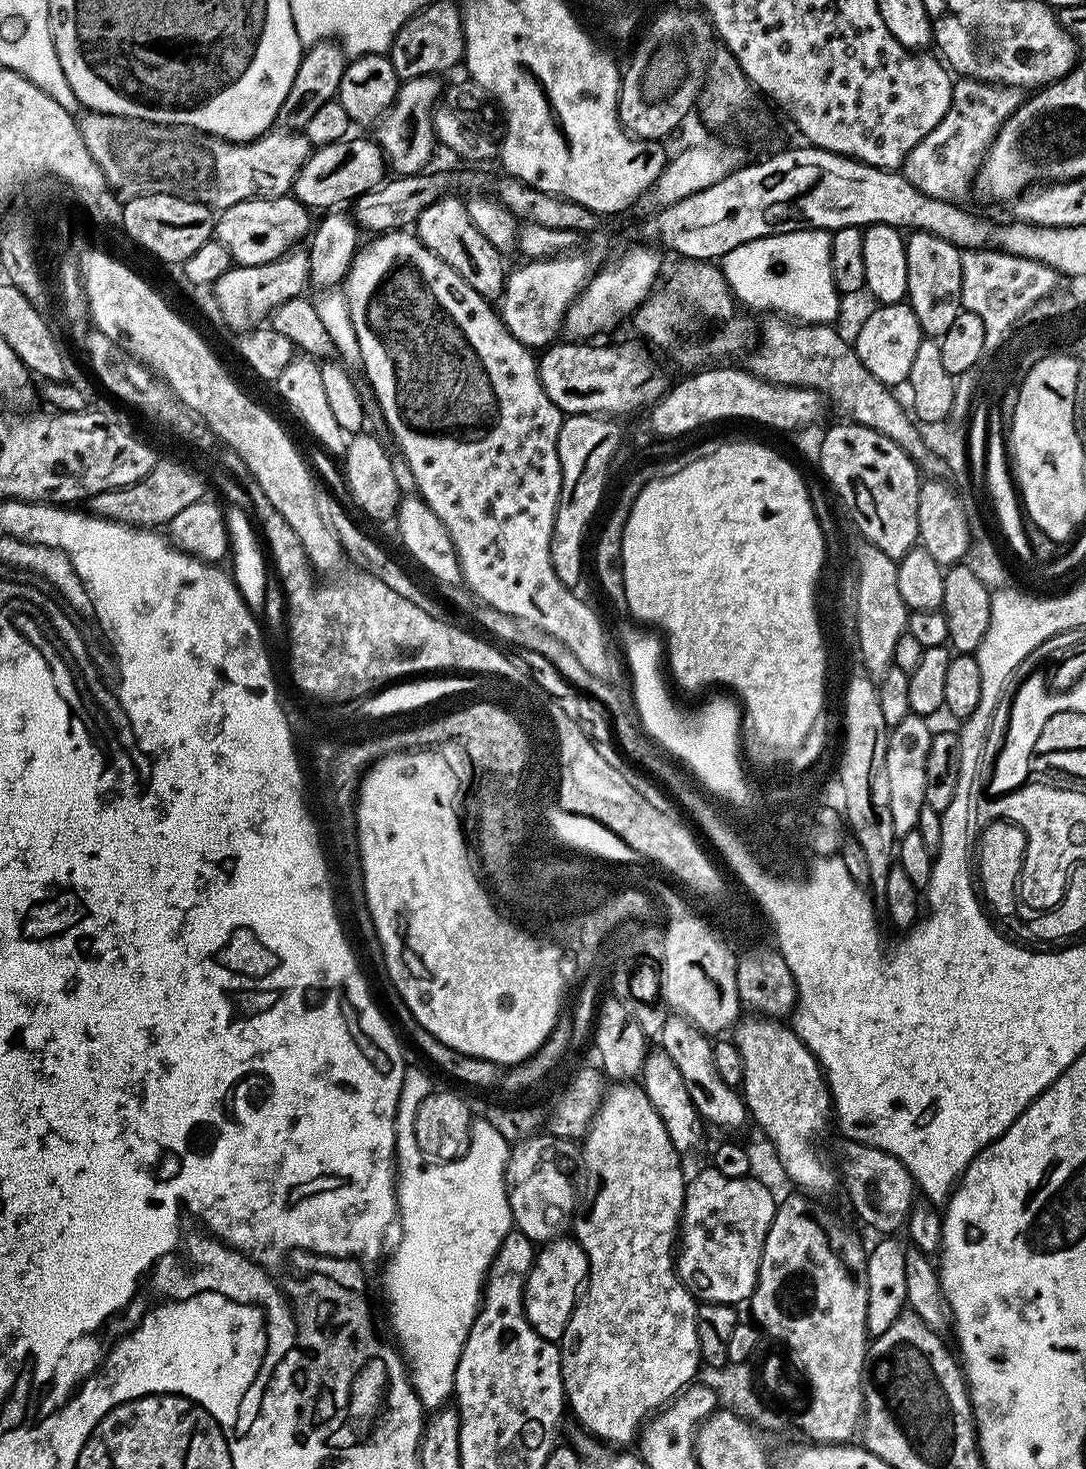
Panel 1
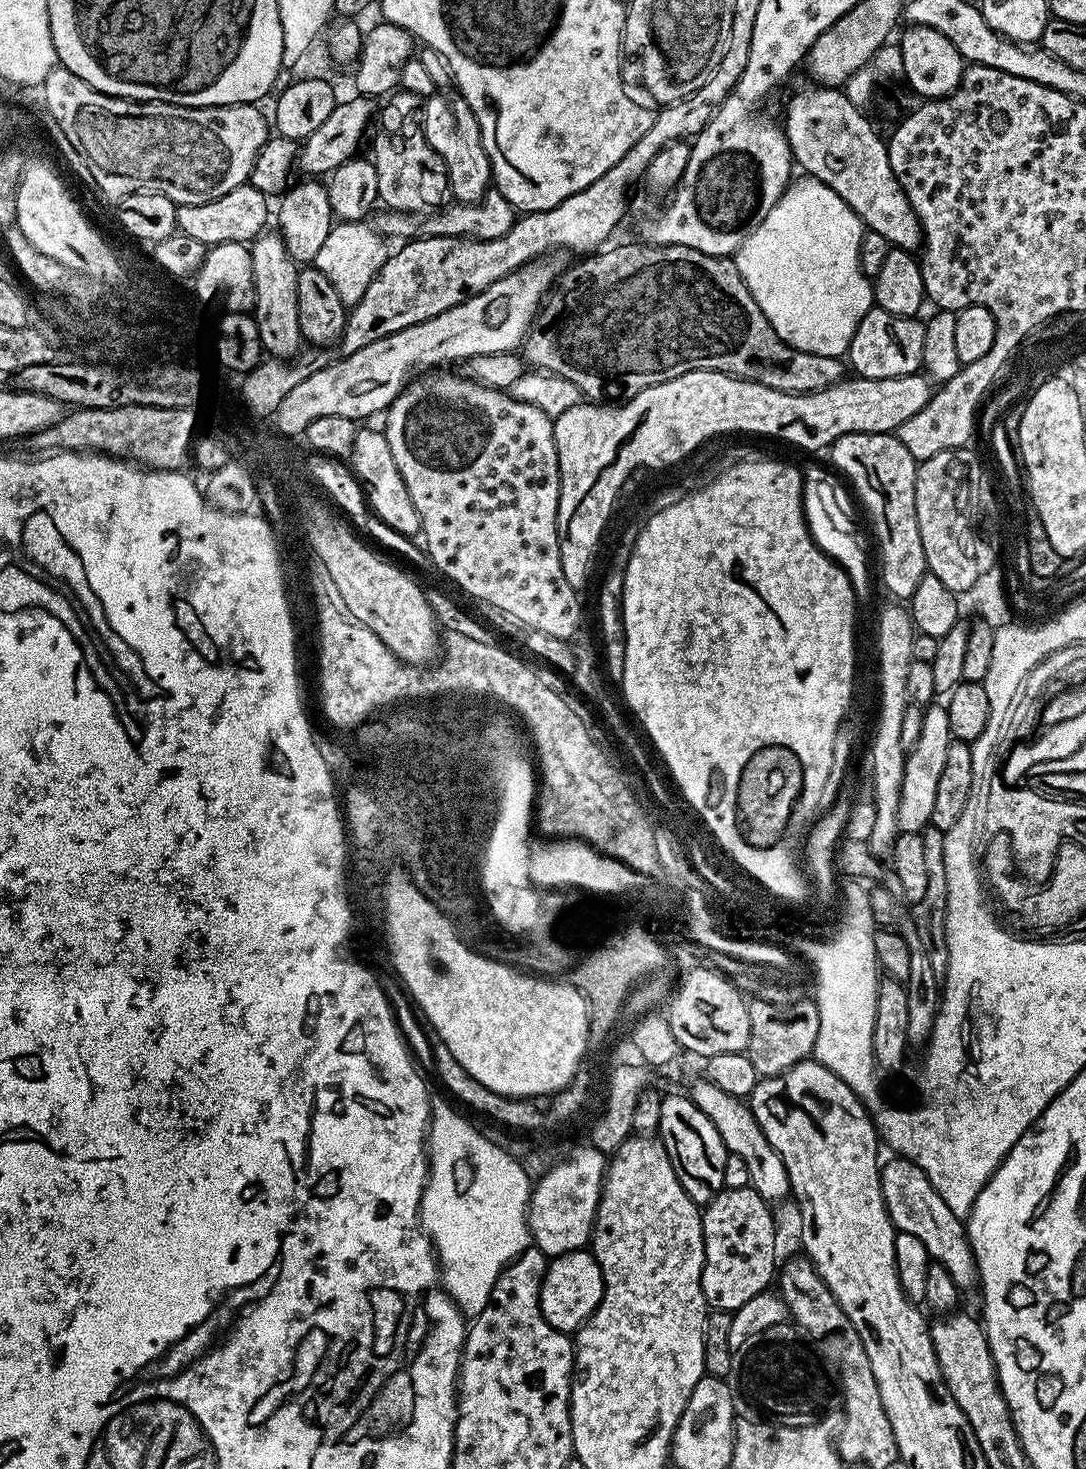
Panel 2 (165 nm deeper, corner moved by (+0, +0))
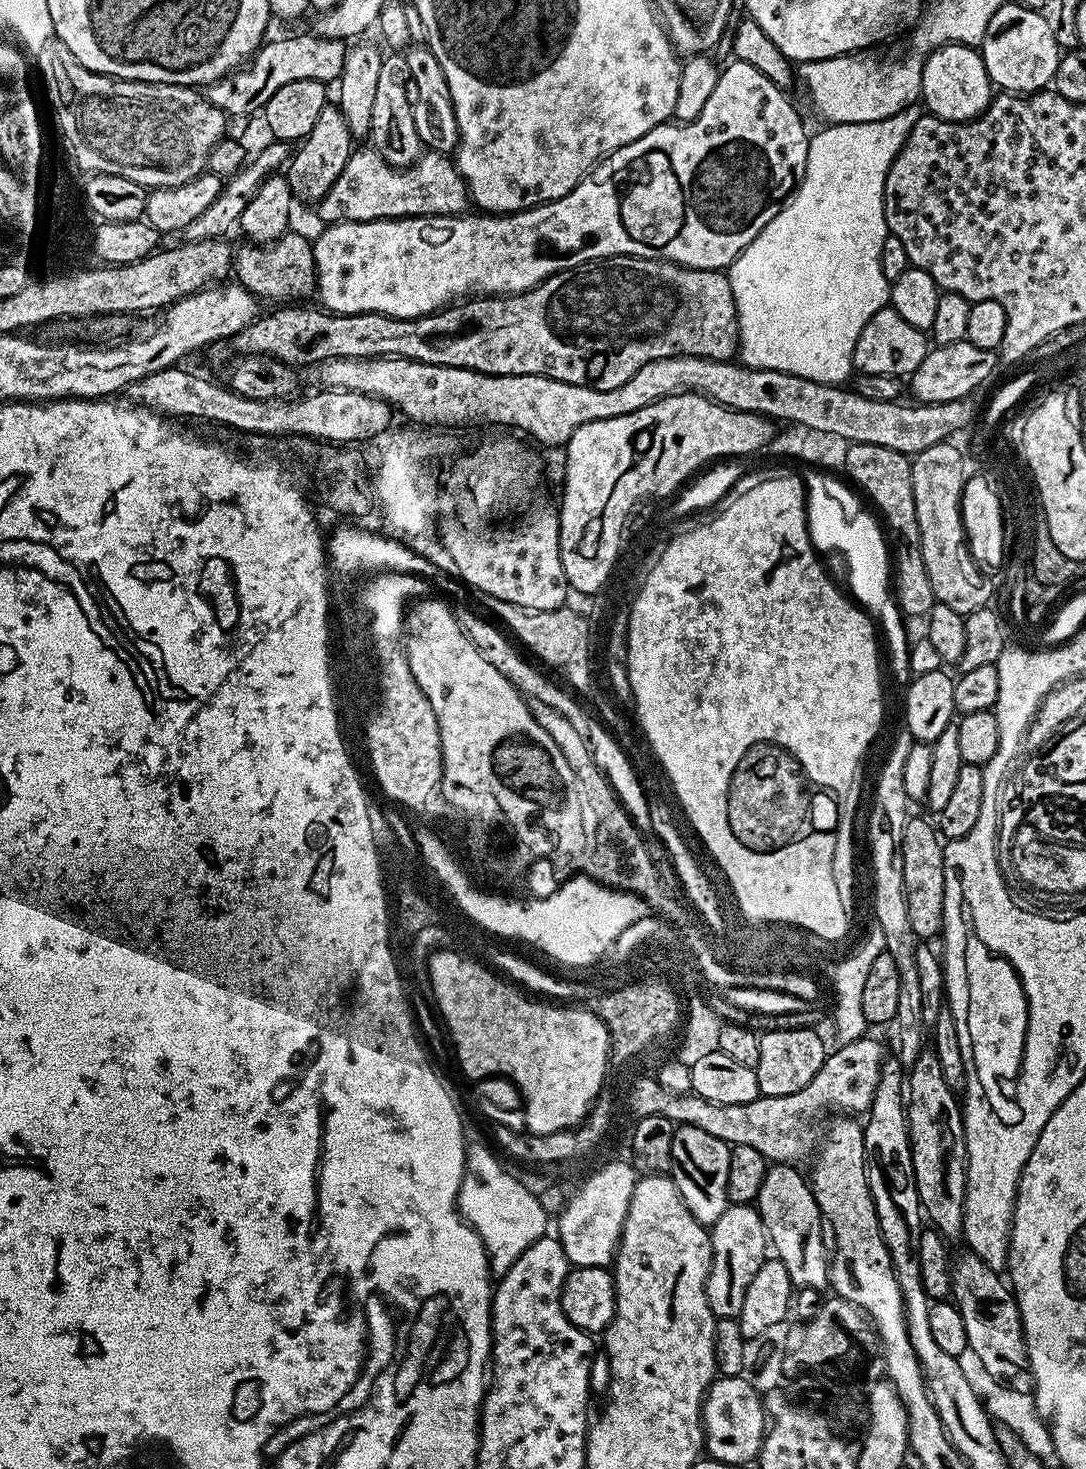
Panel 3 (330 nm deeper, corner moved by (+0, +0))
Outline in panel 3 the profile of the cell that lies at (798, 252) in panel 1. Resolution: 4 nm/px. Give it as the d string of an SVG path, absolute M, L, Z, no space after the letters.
M915 103L878 122L828 124L809 139L806 170L799 188L726 272L740 327L738 360L745 368L782 370L837 386L853 375L852 351L858 334L890 300L890 282L882 274L880 261L882 242L890 234L884 213L886 174L921 114L921 105Z

